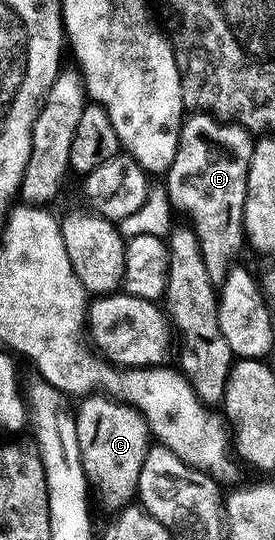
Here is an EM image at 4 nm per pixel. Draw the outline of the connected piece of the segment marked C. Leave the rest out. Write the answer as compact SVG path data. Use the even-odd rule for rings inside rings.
M87 395L74 410L77 423L77 443L83 452L83 470L87 476L88 486L99 492L99 501L107 509L122 511L136 500L141 479L141 467L145 467L145 455L153 444L151 430L147 428L147 420L131 405L114 400L106 395Z

